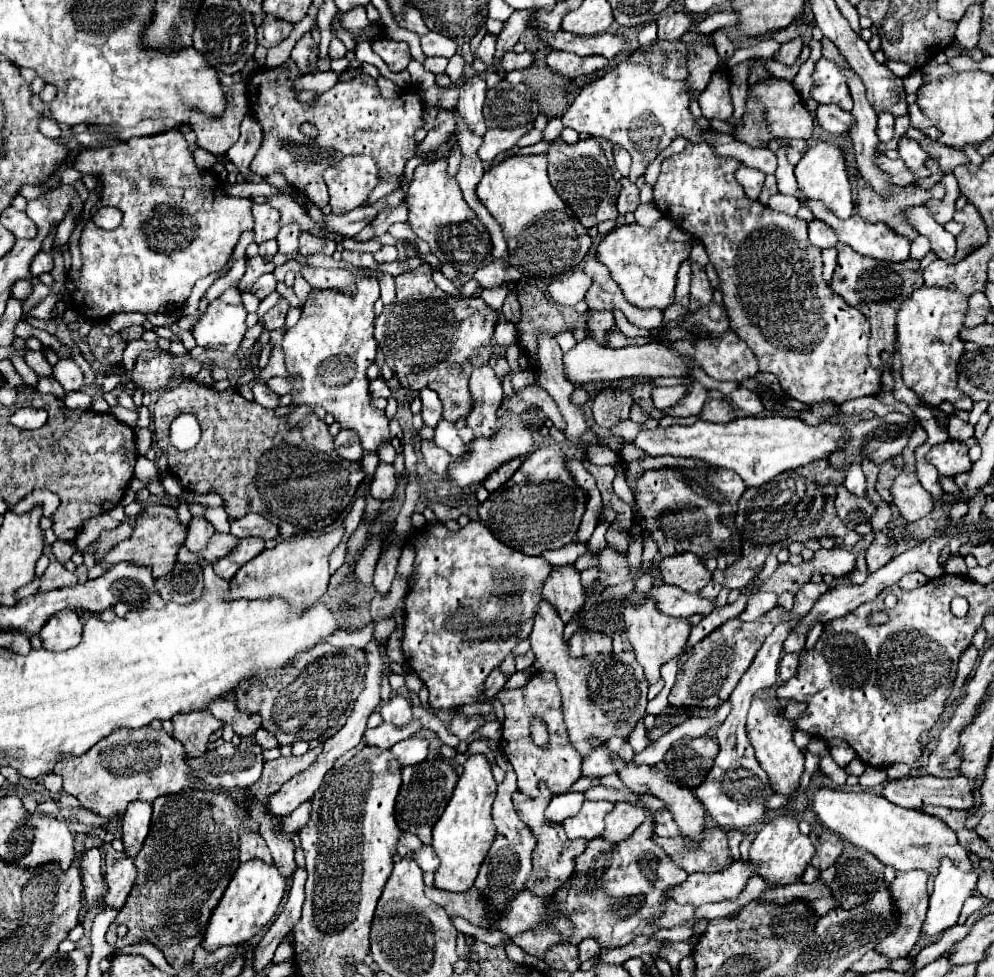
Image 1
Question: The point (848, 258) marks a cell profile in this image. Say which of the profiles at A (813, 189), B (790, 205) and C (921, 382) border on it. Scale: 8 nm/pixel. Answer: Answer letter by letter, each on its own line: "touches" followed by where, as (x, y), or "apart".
A: apart
B: apart
C: touches (899, 308)

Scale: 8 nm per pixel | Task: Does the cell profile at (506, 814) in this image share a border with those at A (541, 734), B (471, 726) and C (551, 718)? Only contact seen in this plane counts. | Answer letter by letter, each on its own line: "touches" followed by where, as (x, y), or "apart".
A: apart
B: apart
C: touches (516, 778)

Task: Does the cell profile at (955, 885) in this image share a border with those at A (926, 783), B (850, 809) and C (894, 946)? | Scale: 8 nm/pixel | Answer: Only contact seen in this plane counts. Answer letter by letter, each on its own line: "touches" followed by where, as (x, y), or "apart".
A: apart
B: touches (953, 865)
C: touches (925, 914)

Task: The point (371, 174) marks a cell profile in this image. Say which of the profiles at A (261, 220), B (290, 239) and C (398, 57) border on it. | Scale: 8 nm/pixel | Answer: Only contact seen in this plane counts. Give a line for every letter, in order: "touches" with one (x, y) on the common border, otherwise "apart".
A: apart
B: apart
C: apart

